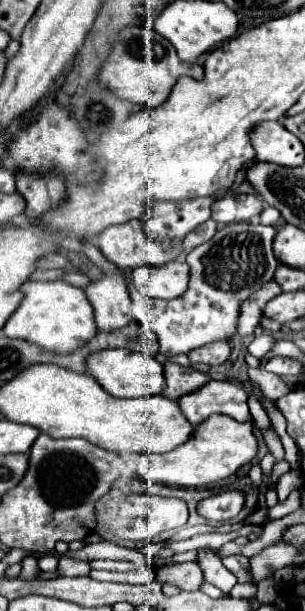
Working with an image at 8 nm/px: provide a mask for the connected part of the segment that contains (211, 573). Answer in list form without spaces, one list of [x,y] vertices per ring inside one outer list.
[[[200,548],[198,550],[198,564],[204,572],[204,578],[214,584],[216,588],[220,588],[222,592],[230,592],[236,584],[234,574],[230,574],[230,570],[226,570],[226,566],[222,564],[222,560],[214,554],[214,550],[210,548]]]

